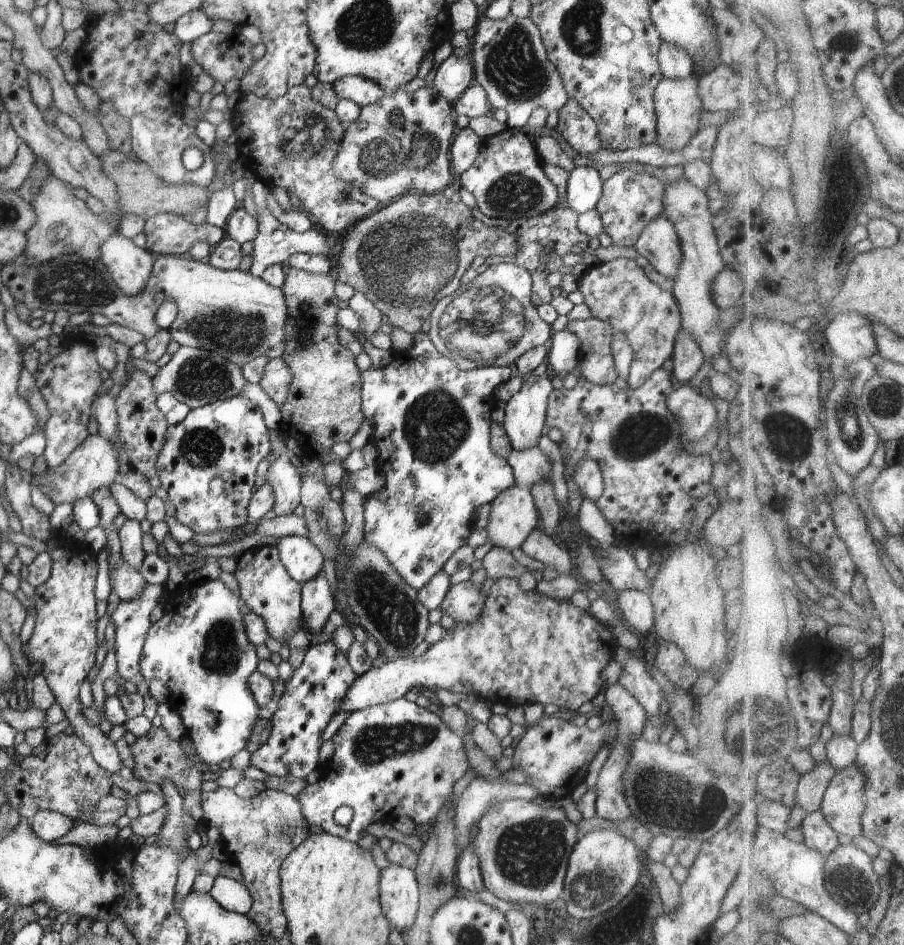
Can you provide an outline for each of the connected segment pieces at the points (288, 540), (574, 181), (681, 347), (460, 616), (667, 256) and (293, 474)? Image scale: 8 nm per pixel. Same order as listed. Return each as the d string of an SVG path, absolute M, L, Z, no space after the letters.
M287 535L280 538L276 546L288 575L300 585L303 586L323 570L325 558L308 538Z
M578 166L569 173L565 200L567 206L582 215L597 209L603 194L603 180L590 166Z
M683 329L680 330L679 336L675 341L672 362L674 363L674 376L676 380L688 384L695 377L704 364L700 346L693 340L693 337Z
M470 580L458 585L452 585L441 603L443 613L450 615L456 623L472 623L482 613L485 606L486 594L481 591L481 588L482 585L473 586Z
M664 214L646 226L633 246L660 275L673 281L678 277L683 250L675 227Z
M279 456L271 460L267 483L272 486L275 504L272 510L276 515L293 514L301 503L302 478L292 462L286 462Z

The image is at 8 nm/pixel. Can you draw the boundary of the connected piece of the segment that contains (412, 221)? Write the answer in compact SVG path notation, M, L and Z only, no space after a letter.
M412 191L411 193L404 194L392 203L384 204L379 212L373 213L371 216L360 220L356 225L352 226L347 233L343 240L344 242L342 242L342 248L340 252L337 253L338 262L336 262L336 264L338 264L338 268L336 268L336 272L338 272L338 282L347 283L354 287L355 291L361 291L376 308L380 310L380 313L388 318L388 323L391 324L392 327L400 328L412 336L422 332L424 329L424 320L430 316L430 312L432 312L432 308L436 306L436 302L438 302L440 298L452 294L452 292L460 286L462 274L470 268L470 264L472 264L472 260L474 260L476 256L482 256L482 258L488 258L488 256L504 256L504 258L510 258L514 257L518 250L514 235L506 232L506 230L484 225L472 216L471 209L468 206L465 206L461 201L454 203L446 199L442 192L429 194Z

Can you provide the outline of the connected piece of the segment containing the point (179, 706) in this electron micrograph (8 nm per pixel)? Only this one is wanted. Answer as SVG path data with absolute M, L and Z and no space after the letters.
M186 579L176 590L168 592L165 614L151 624L139 661L140 673L147 682L160 680L168 688L170 709L180 715L184 723L183 737L192 741L199 761L212 769L246 749L261 709L247 684L260 660L256 648L246 637L241 603L237 590L230 591L218 579Z

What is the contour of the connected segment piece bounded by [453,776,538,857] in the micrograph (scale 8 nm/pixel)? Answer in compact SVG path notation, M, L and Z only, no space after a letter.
M477 776L468 784L468 787L458 804L455 806L454 823L457 857L473 844L474 834L472 828L486 815L486 812L496 804L519 799L520 801L534 800L538 792L528 784L514 784L510 781L487 781L480 780Z

